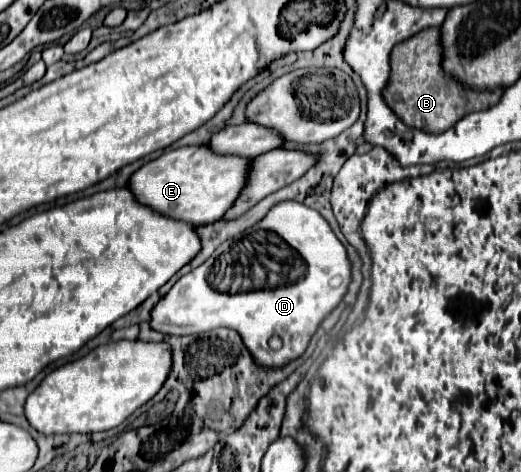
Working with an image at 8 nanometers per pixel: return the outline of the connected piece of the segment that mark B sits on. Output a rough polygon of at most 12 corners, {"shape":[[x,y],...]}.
{"shape":[[440,27],[398,43],[386,103],[430,133],[496,105],[444,71]]}

